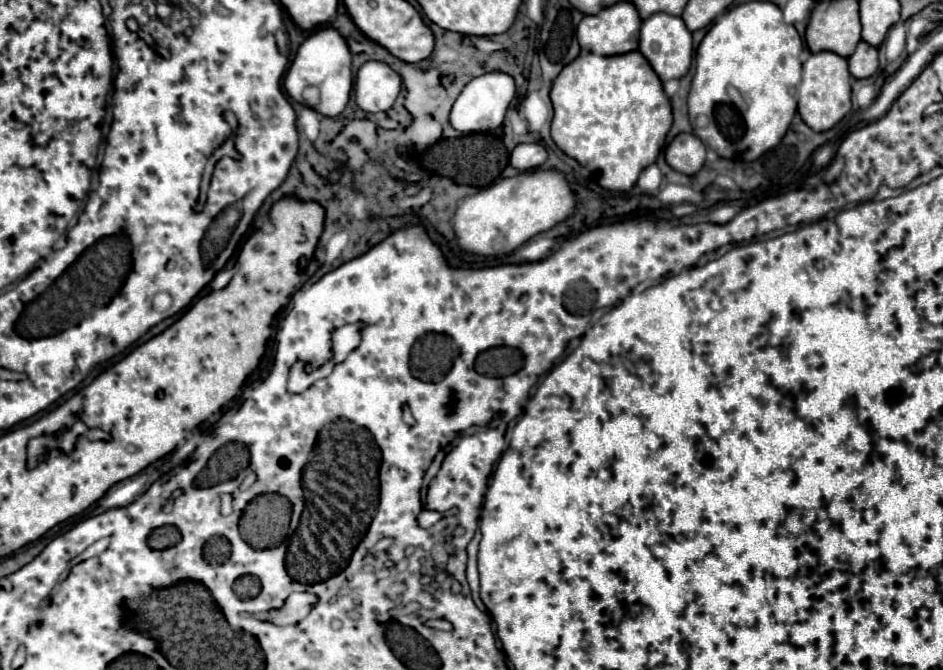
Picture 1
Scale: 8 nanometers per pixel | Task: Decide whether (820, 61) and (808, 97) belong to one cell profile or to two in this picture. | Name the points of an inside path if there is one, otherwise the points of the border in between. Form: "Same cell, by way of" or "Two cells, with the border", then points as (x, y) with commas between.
Same cell, by way of (806, 80), (806, 98)

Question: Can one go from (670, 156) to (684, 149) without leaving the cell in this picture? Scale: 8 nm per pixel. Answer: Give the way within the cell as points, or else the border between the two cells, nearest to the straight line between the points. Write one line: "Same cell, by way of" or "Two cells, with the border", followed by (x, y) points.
Same cell, by way of (676, 151)

